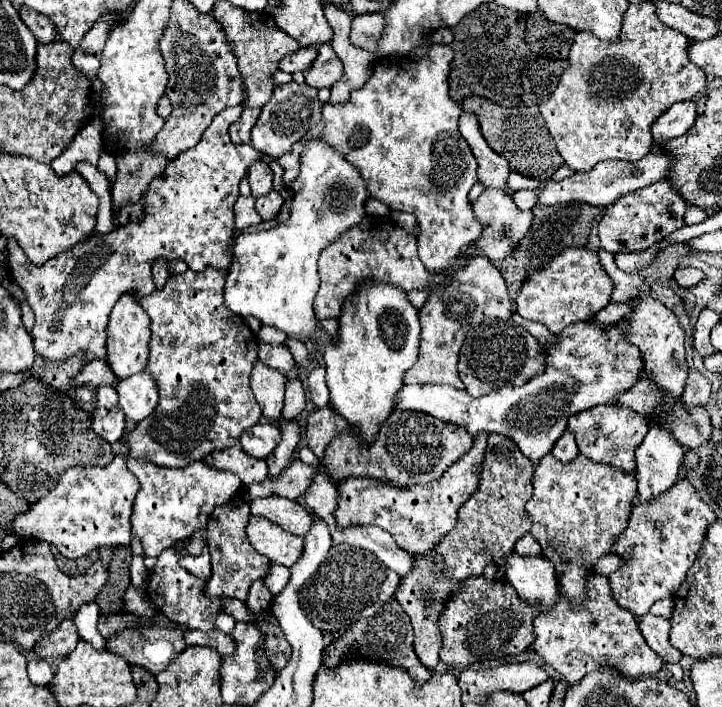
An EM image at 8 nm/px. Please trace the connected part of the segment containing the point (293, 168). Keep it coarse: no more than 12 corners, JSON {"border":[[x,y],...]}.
{"border":[[304,137],[290,153],[278,159],[284,169],[282,179],[292,183],[300,171],[300,149]]}

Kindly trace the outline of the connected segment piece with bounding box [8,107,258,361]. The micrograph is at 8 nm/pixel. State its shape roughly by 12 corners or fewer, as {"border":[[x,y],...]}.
{"border":[[216,115],[148,185],[142,221],[44,265],[8,237],[38,355],[106,357],[122,295],[152,265],[228,269],[234,203],[258,159]]}

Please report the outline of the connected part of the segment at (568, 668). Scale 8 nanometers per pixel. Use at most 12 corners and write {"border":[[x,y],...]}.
{"border":[[592,575],[574,607],[534,619],[532,649],[568,683],[610,665],[630,679],[664,659]]}

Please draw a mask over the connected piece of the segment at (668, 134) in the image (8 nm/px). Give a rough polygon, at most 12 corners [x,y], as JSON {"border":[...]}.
{"border":[[694,101],[672,105],[652,125],[654,143],[684,135],[698,113]]}

